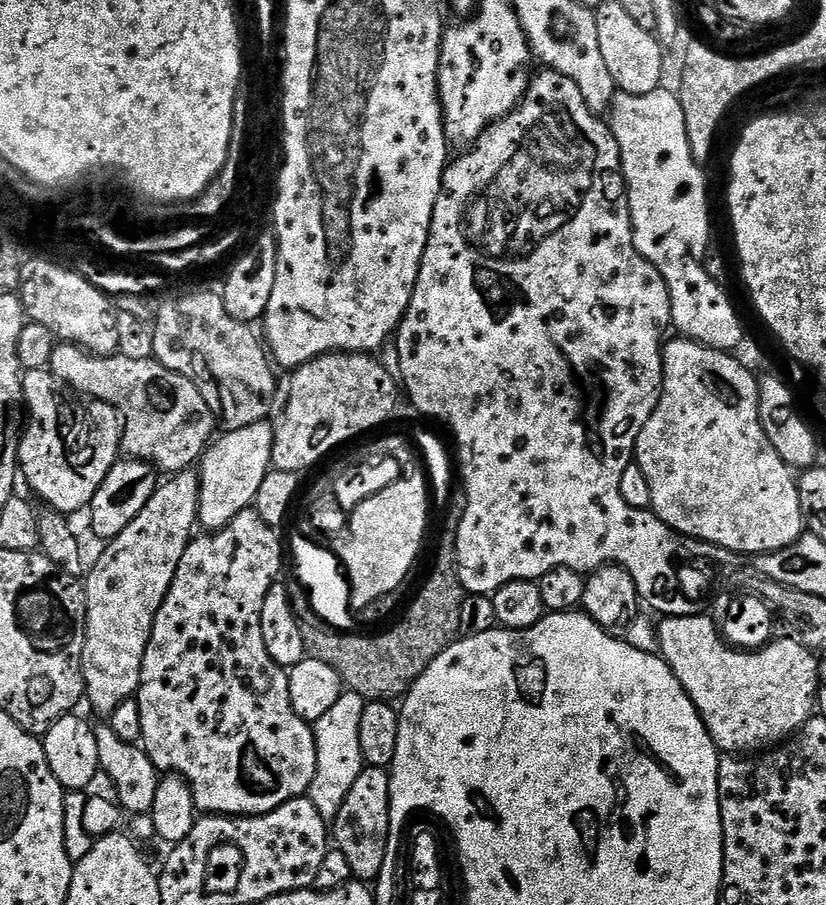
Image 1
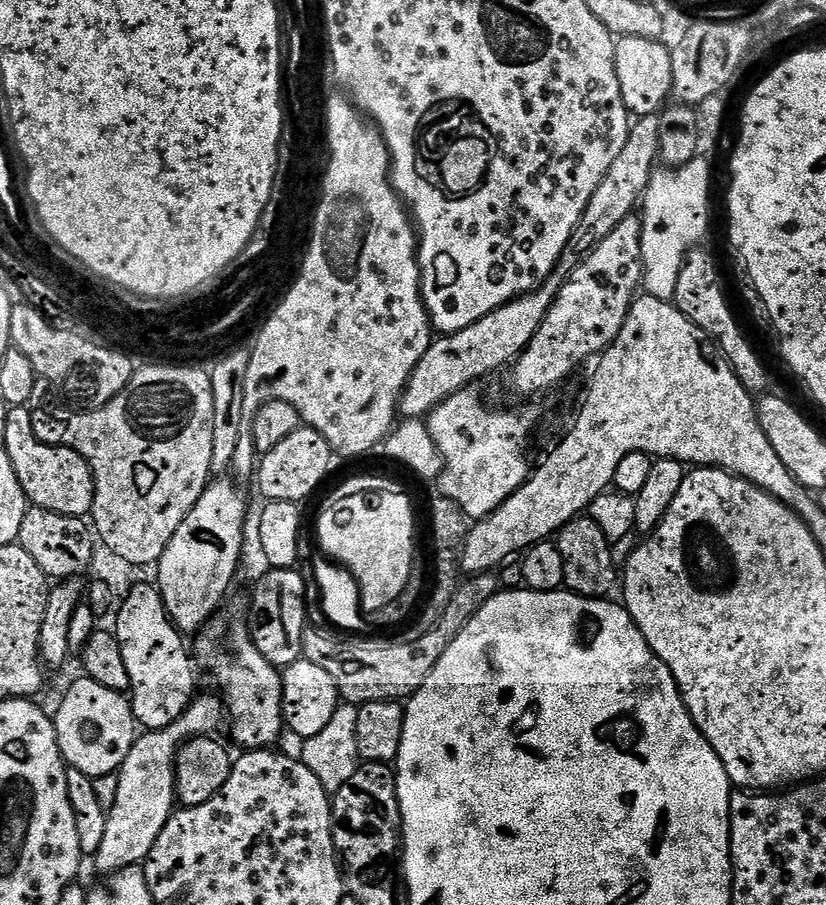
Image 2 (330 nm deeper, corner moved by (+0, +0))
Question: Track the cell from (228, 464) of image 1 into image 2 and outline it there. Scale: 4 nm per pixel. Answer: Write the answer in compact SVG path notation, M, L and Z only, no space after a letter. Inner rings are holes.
M216 478L209 483L194 510L190 510L182 526L174 530L174 538L170 538L170 546L166 546L155 569L154 580L168 617L184 634L199 633L221 611L220 603L236 576L236 567L244 552L244 519L248 516L248 504L240 493L241 485L226 479Z

